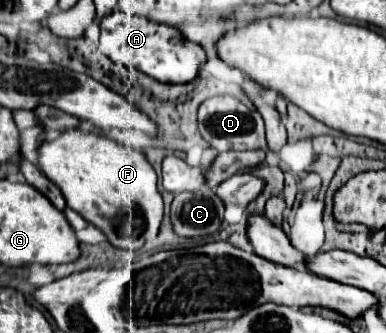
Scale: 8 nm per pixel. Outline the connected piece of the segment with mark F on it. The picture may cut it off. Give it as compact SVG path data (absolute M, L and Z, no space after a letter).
M75 129L61 133L55 141L43 143L39 147L39 163L43 175L61 189L67 207L77 211L97 229L101 229L111 245L127 251L137 251L159 233L163 223L163 199L157 189L157 175L141 151L125 147L107 137L81 133L79 129Z

